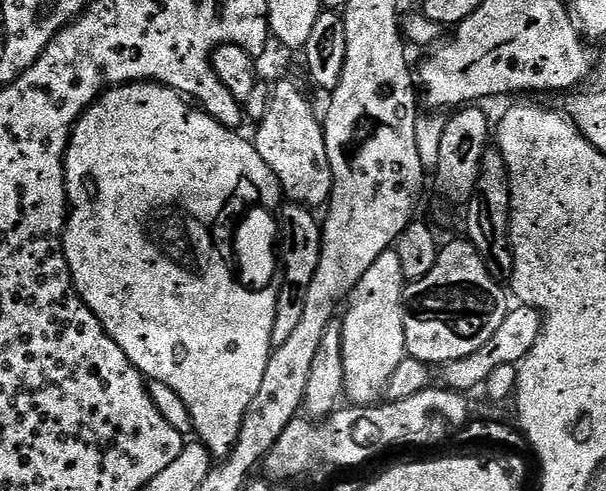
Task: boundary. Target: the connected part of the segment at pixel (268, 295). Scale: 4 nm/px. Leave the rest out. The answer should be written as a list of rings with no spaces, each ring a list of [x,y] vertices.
[[[132,81],[130,85],[116,85],[108,89],[79,118],[79,122],[71,130],[71,141],[67,145],[65,158],[69,212],[67,228],[63,231],[63,254],[69,263],[69,271],[79,298],[91,308],[105,332],[115,340],[117,347],[121,347],[121,351],[125,351],[125,355],[144,378],[165,383],[165,387],[173,387],[173,391],[181,395],[181,403],[189,407],[189,415],[193,419],[194,436],[199,436],[196,438],[210,449],[212,458],[222,459],[229,456],[233,446],[239,442],[245,411],[249,411],[249,403],[253,403],[253,395],[257,395],[261,388],[261,379],[265,379],[265,367],[273,348],[273,319],[279,295],[275,291],[251,290],[242,285],[232,262],[223,258],[223,249],[215,242],[215,228],[226,215],[231,200],[238,195],[242,185],[248,185],[253,192],[259,193],[258,200],[263,203],[271,200],[282,202],[284,195],[279,180],[273,175],[265,159],[261,159],[254,144],[242,137],[242,132],[228,129],[198,108],[190,109],[186,103],[188,104],[176,89],[170,89],[167,85],[153,81]]]

